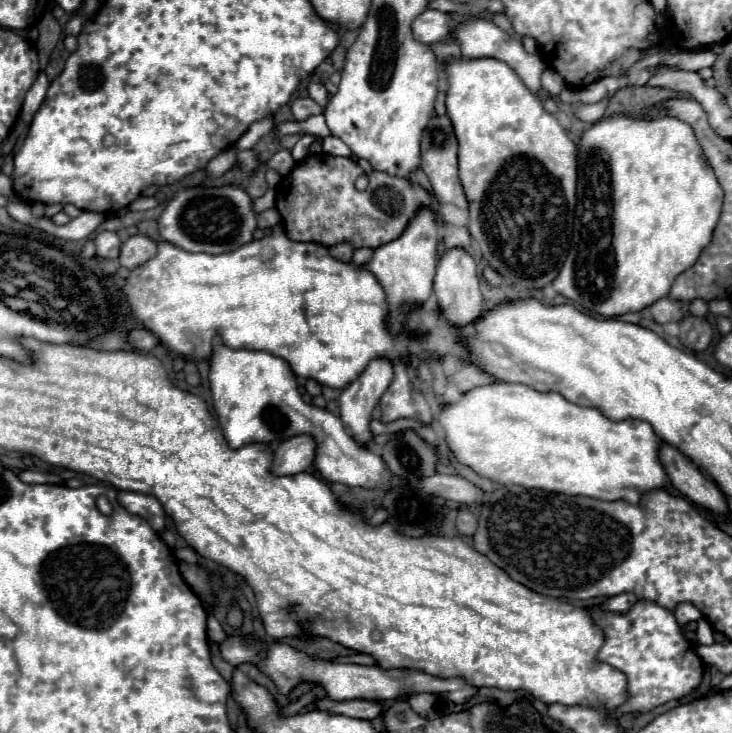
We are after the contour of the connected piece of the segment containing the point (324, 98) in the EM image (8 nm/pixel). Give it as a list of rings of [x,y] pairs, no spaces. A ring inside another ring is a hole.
[[[308,82],[308,94],[310,94],[322,108],[326,108],[326,104],[328,104],[328,92],[326,92],[326,88],[324,88],[322,84],[318,84],[318,82]]]

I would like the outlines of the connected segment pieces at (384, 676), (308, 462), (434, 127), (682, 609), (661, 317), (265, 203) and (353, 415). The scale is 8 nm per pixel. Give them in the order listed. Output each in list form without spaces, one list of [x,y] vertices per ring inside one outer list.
[[[234,636],[234,638],[228,638],[226,642],[220,644],[220,656],[232,664],[232,666],[238,666],[238,664],[244,664],[244,662],[252,662],[256,664],[262,672],[266,672],[276,688],[278,688],[278,694],[288,694],[300,680],[308,680],[308,682],[316,682],[316,684],[322,684],[326,688],[326,694],[332,698],[332,700],[352,700],[352,698],[364,698],[364,700],[396,700],[396,698],[404,698],[408,694],[416,694],[416,692],[424,692],[424,690],[440,690],[440,694],[448,694],[448,698],[452,698],[452,702],[456,704],[462,704],[466,702],[468,698],[472,698],[476,694],[476,688],[474,686],[468,686],[462,678],[448,678],[448,680],[442,680],[442,678],[434,678],[430,674],[424,674],[424,672],[418,672],[418,670],[380,670],[378,666],[360,666],[360,664],[332,664],[332,662],[314,662],[310,658],[306,658],[304,654],[296,652],[294,648],[286,646],[286,644],[266,644],[266,642],[260,642],[268,654],[266,658],[262,660],[256,652],[254,646],[246,646],[244,644],[244,636]]]
[[[296,436],[284,440],[274,450],[272,474],[274,476],[294,476],[306,472],[312,466],[314,458],[314,442],[308,436]]]
[[[434,116],[428,126],[424,128],[422,134],[422,142],[420,142],[420,150],[422,150],[422,170],[424,174],[430,178],[434,196],[440,204],[454,204],[462,210],[468,208],[468,200],[466,194],[462,190],[460,178],[458,178],[458,140],[454,138],[454,128],[448,116]]]
[[[680,604],[680,606],[676,606],[676,610],[674,610],[674,614],[676,614],[676,620],[684,626],[684,624],[688,624],[688,622],[696,622],[696,620],[700,620],[702,618],[702,614],[700,614],[700,610],[696,608],[696,606],[692,606],[692,604]]]
[[[660,298],[650,306],[650,312],[658,324],[666,324],[670,320],[682,320],[688,316],[688,304],[672,302],[670,298]]]
[[[268,189],[265,195],[253,201],[253,208],[257,213],[273,207],[275,207],[275,190],[273,189]]]
[[[374,358],[366,370],[350,382],[340,396],[340,418],[352,438],[368,442],[372,438],[368,422],[380,396],[392,382],[392,362],[388,358]]]

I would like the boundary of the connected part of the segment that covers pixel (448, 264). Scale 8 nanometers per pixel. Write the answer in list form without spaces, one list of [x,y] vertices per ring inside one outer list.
[[[460,248],[448,250],[436,268],[436,278],[434,278],[434,292],[438,296],[438,310],[444,316],[444,320],[454,326],[454,328],[464,328],[468,324],[478,322],[484,318],[484,300],[480,294],[478,286],[478,274],[476,274],[476,262],[472,260],[470,254],[466,254]]]

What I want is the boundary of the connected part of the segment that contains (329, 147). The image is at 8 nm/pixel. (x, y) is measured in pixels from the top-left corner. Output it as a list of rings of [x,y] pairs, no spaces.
[[[328,136],[322,140],[322,146],[324,146],[324,152],[326,154],[332,154],[332,156],[352,156],[350,148],[336,136]]]

